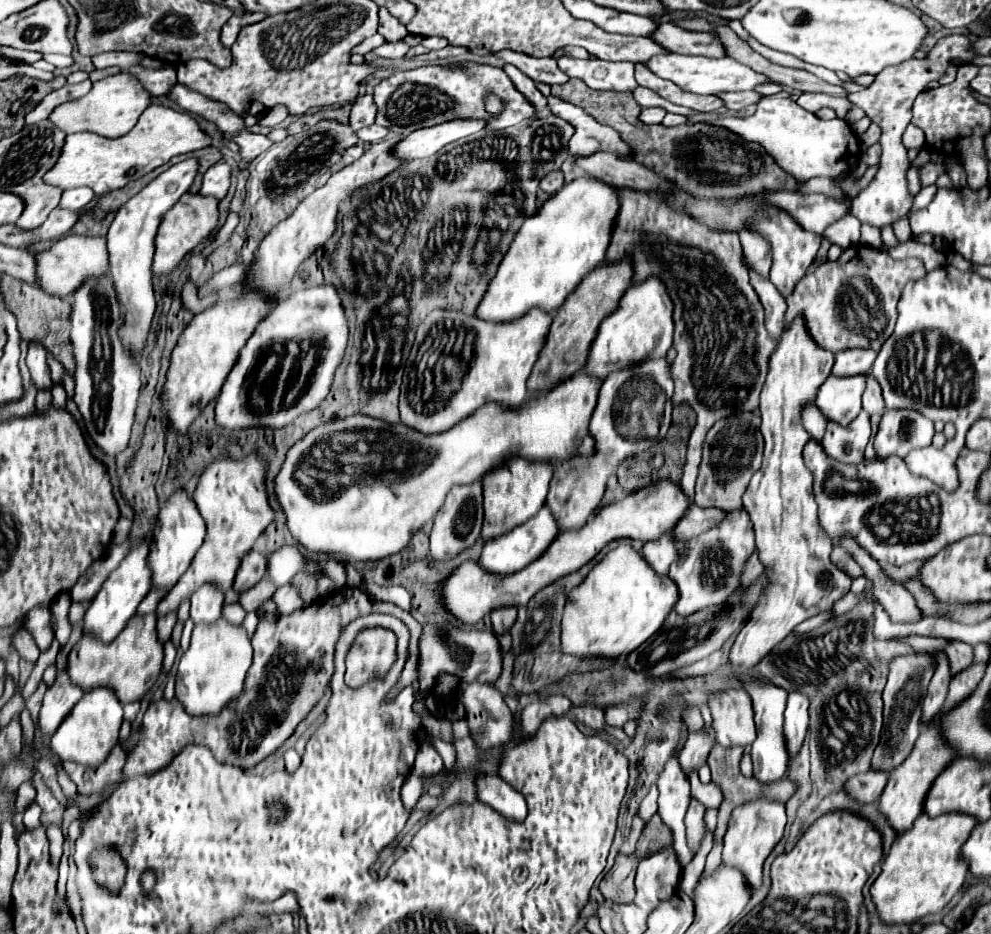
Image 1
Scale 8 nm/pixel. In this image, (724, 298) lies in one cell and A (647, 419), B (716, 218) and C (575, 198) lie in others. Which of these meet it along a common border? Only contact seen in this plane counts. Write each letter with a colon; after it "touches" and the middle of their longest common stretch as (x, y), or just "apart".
A: touches (672, 381)
B: touches (673, 208)
C: touches (612, 224)

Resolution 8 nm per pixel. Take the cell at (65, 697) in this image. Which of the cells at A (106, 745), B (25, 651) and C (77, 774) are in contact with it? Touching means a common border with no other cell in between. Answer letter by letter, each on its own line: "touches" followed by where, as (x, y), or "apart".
A: touches (67, 714)
B: apart
C: apart

